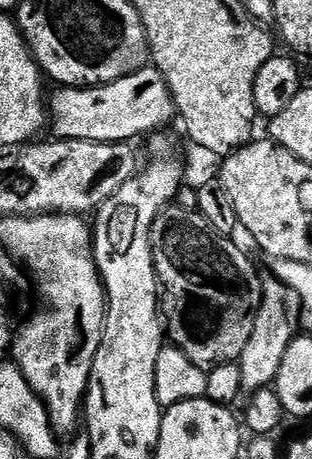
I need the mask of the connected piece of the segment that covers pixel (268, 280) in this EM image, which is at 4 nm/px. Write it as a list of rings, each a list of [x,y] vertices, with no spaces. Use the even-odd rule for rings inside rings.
[[[272,274],[262,275],[259,280],[259,299],[255,304],[255,311],[251,317],[248,327],[249,337],[243,346],[243,354],[240,358],[241,373],[243,374],[243,389],[246,393],[258,392],[260,388],[268,388],[274,383],[279,374],[279,366],[283,366],[283,354],[287,352],[287,346],[293,340],[295,329],[289,325],[289,300],[291,304],[291,293],[278,282],[277,277]]]

